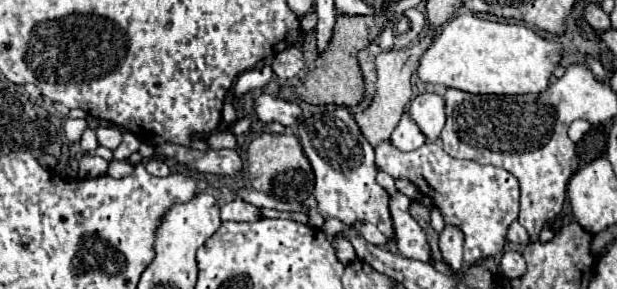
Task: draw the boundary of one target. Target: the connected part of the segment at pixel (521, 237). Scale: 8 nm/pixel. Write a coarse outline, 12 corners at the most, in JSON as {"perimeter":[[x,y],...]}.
{"perimeter":[[519,221],[507,229],[507,239],[515,245],[527,245],[529,235]]}

